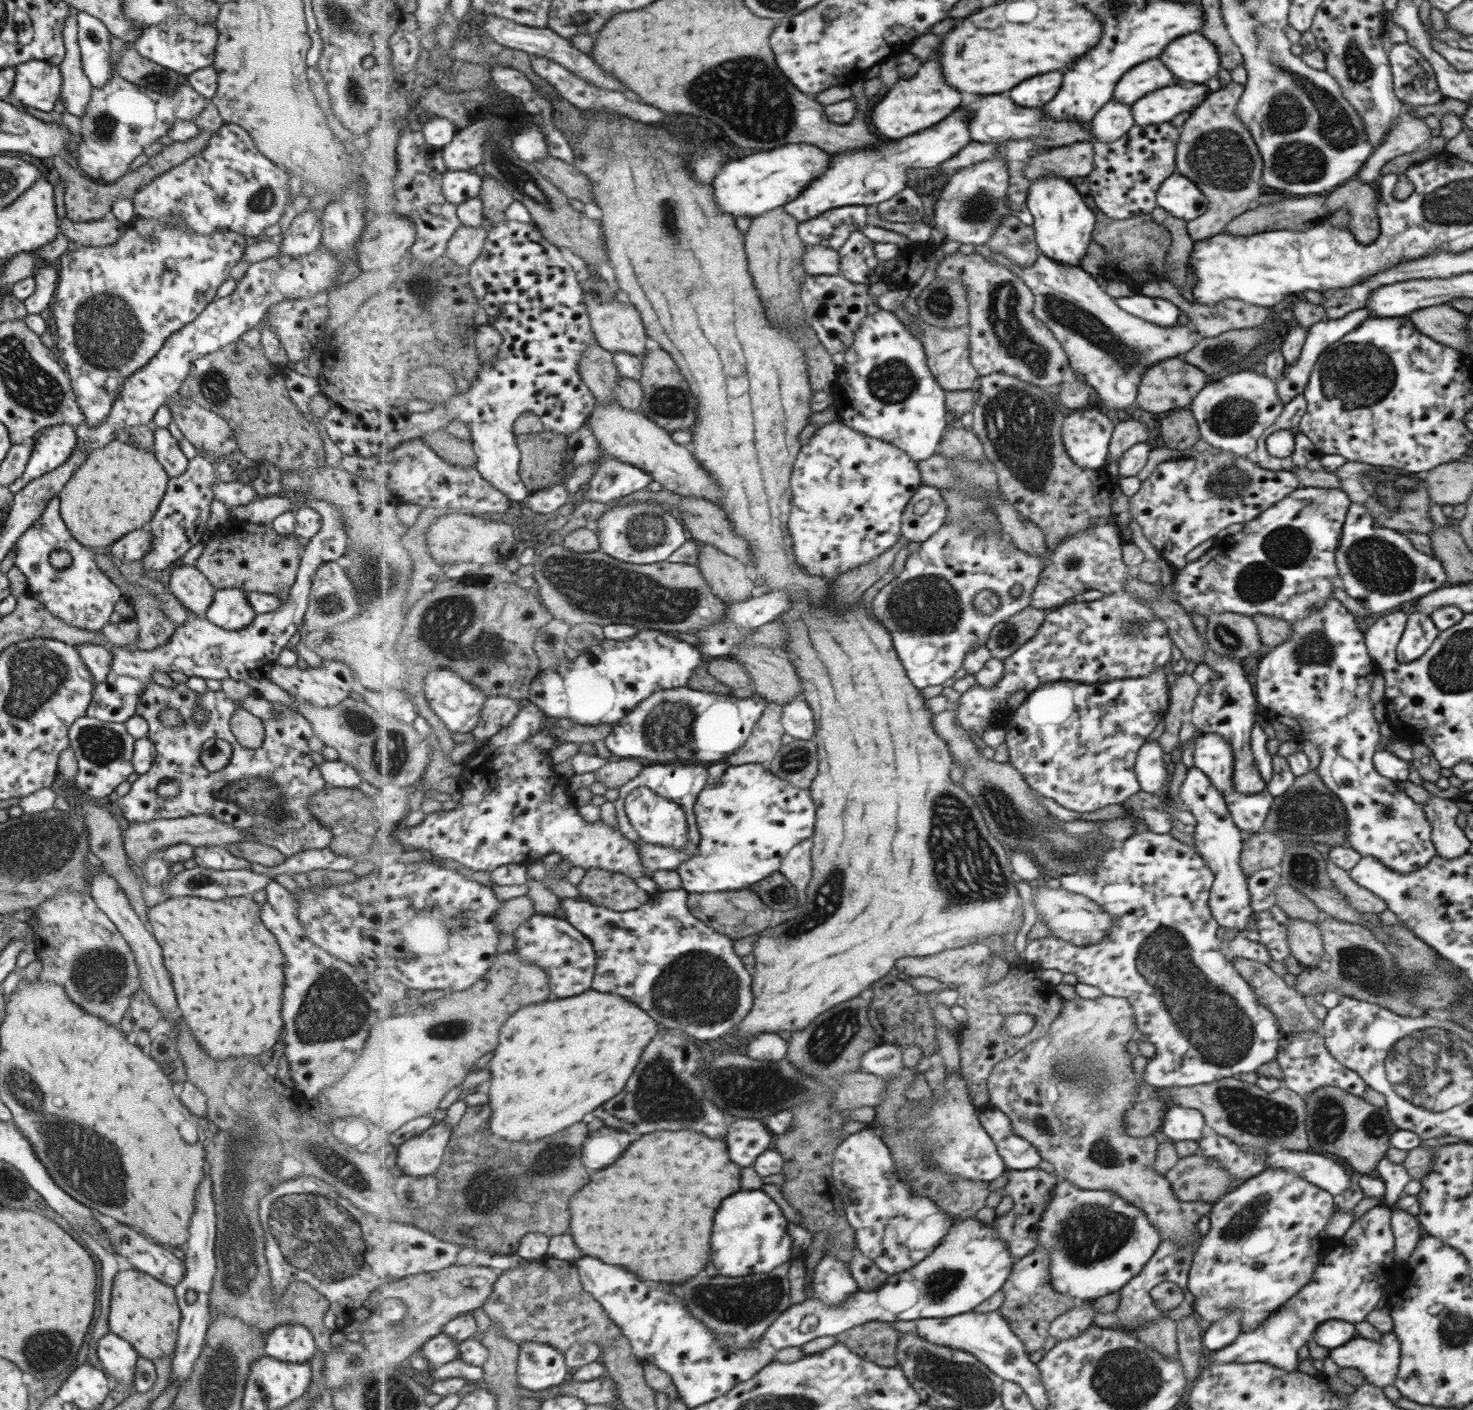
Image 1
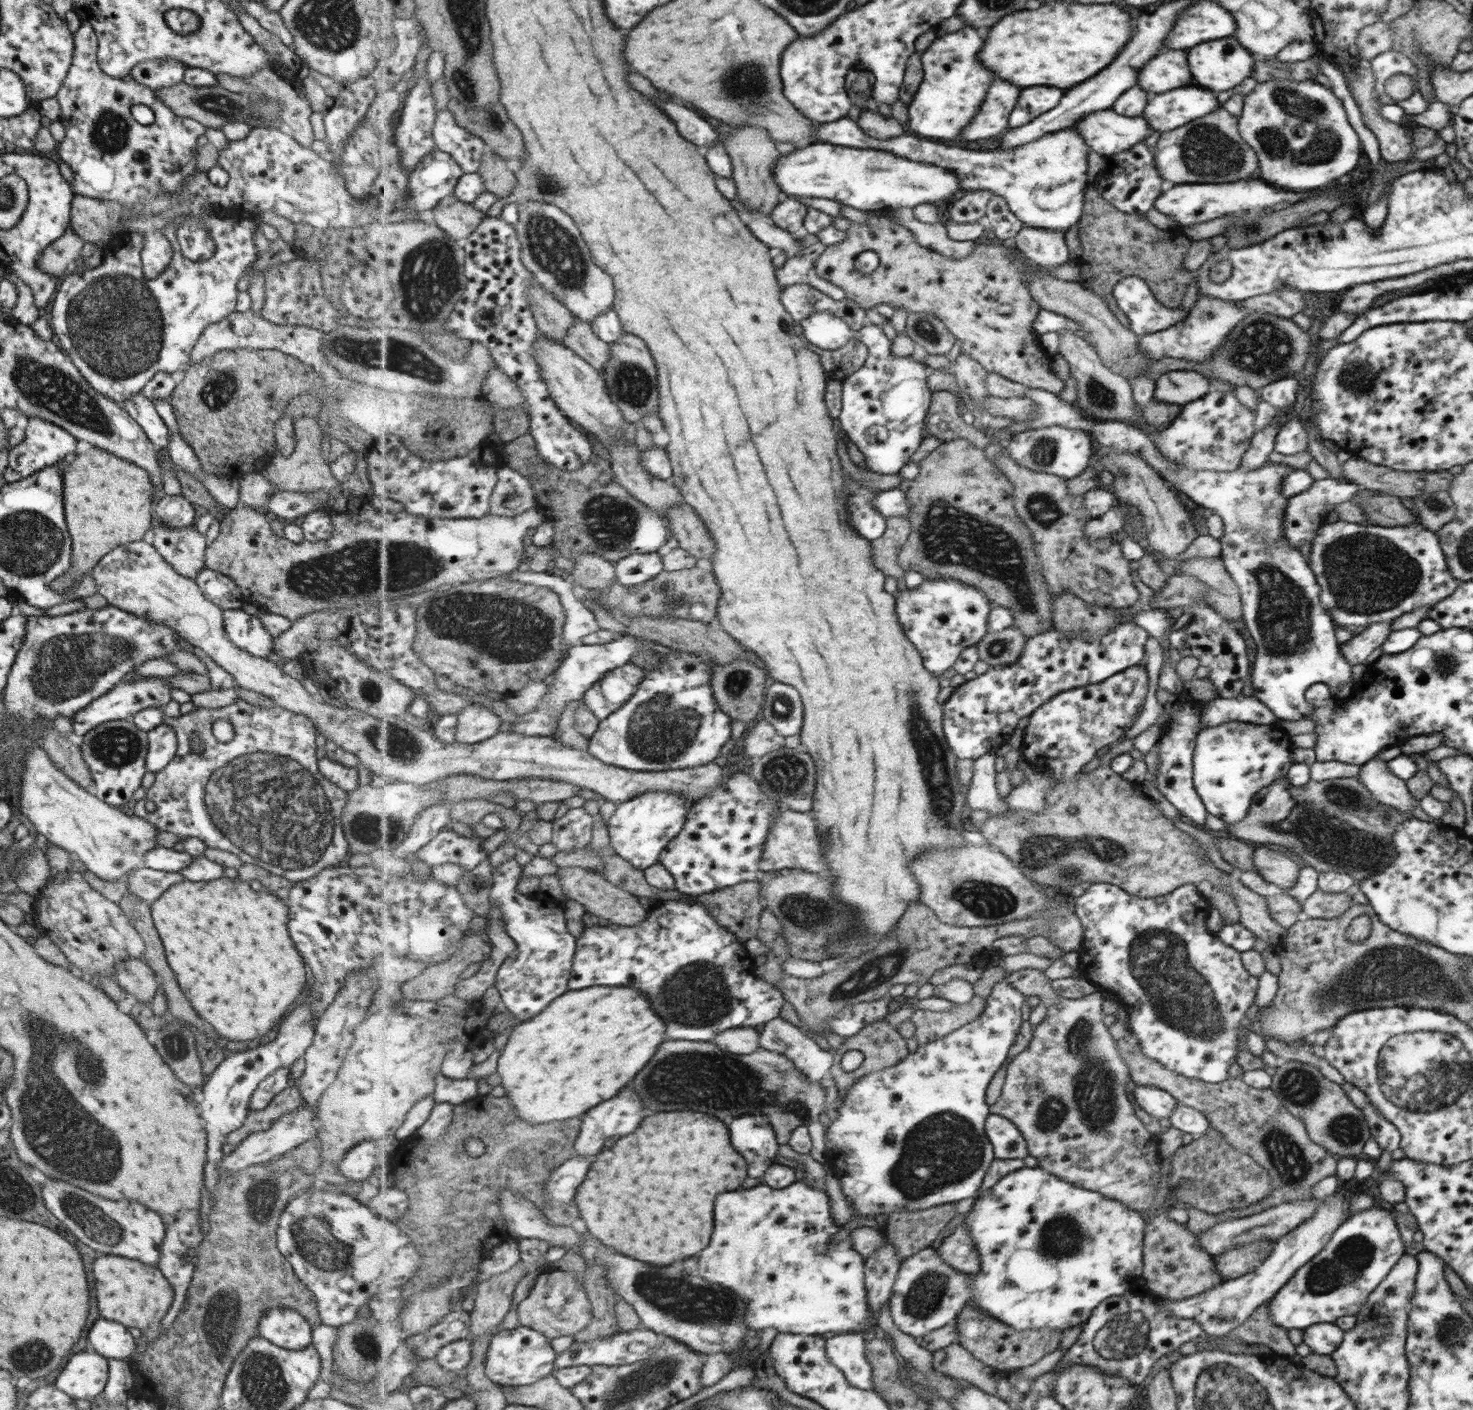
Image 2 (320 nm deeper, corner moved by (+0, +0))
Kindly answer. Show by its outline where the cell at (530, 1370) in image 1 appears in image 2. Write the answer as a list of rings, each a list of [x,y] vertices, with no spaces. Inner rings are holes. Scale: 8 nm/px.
[[[525,1326],[514,1330],[499,1331],[490,1342],[486,1352],[486,1375],[497,1384],[505,1386],[522,1387],[535,1384],[538,1380],[555,1374],[554,1362],[558,1355],[551,1344],[551,1340],[541,1332]]]

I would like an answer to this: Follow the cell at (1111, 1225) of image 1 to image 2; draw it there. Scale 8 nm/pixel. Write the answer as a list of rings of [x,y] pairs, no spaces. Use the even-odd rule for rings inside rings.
[[[1040,1166],[1033,1168],[1023,1167],[1010,1172],[1001,1181],[995,1183],[985,1194],[975,1198],[971,1211],[965,1216],[966,1228],[972,1236],[976,1249],[981,1255],[981,1272],[974,1278],[975,1298],[971,1298],[971,1305],[985,1310],[991,1317],[999,1319],[1003,1323],[1019,1331],[1034,1329],[1068,1329],[1077,1325],[1083,1325],[1090,1314],[1103,1301],[1109,1297],[1123,1296],[1129,1290],[1131,1284],[1139,1282],[1142,1274],[1142,1238],[1145,1236],[1145,1223],[1138,1211],[1127,1207],[1115,1199],[1109,1199],[1099,1194],[1098,1191],[1085,1190],[1082,1187],[1071,1186],[1057,1175],[1044,1171]]]

